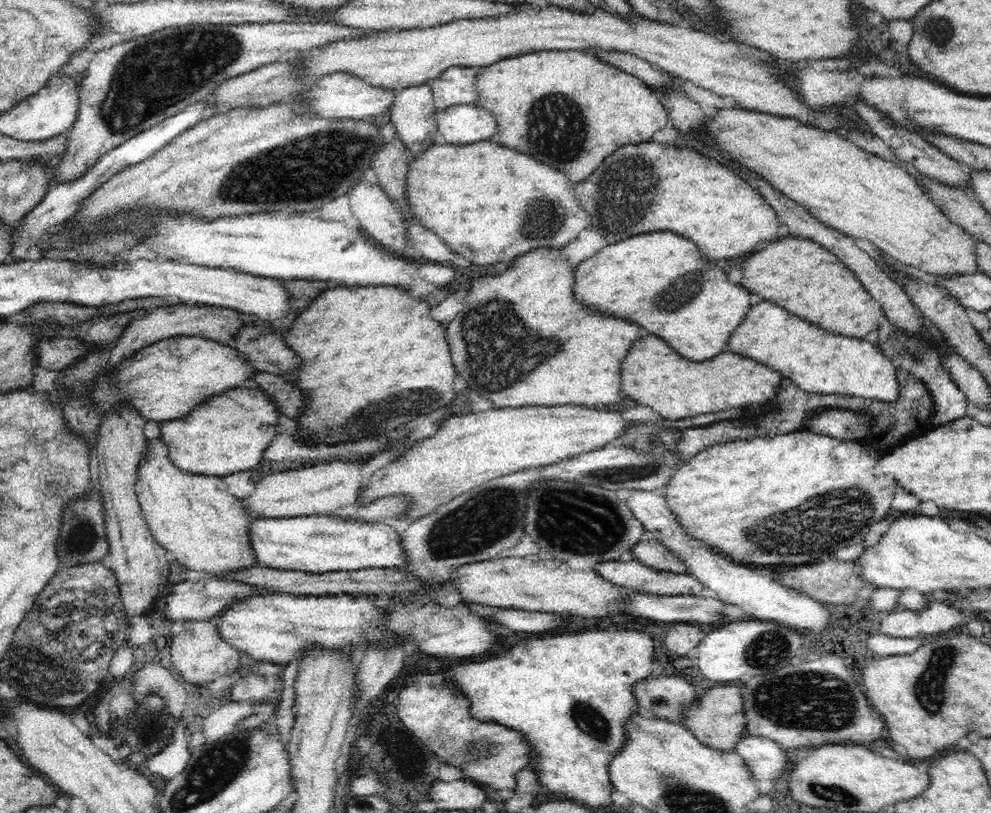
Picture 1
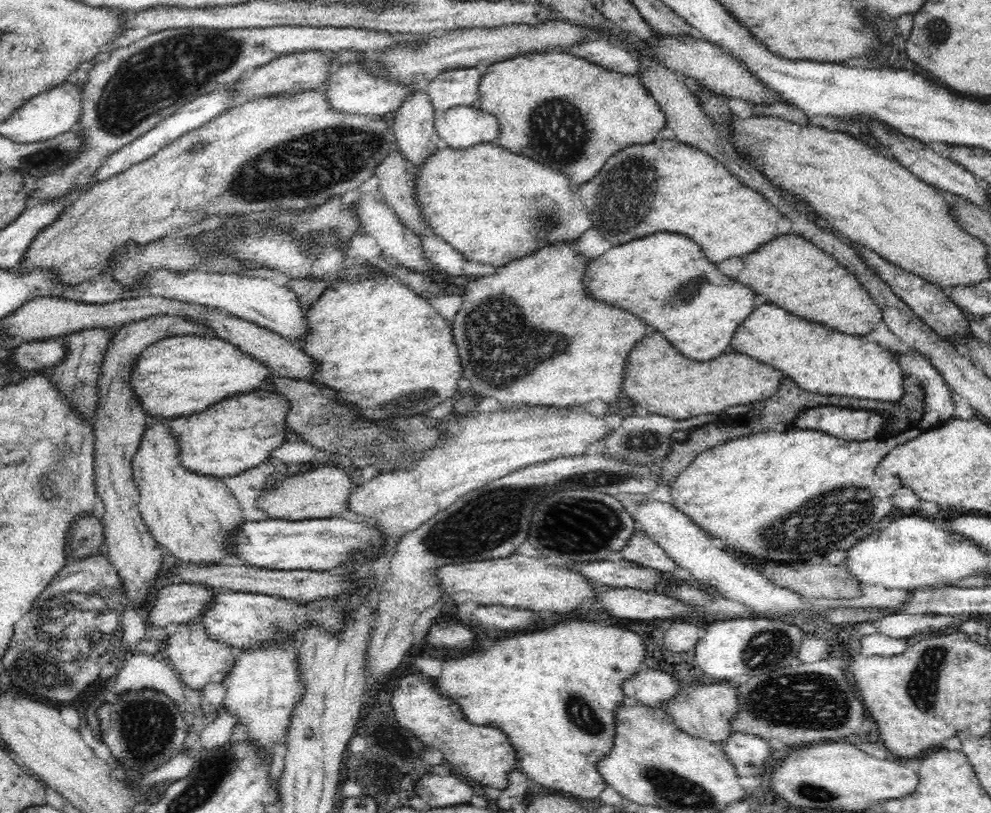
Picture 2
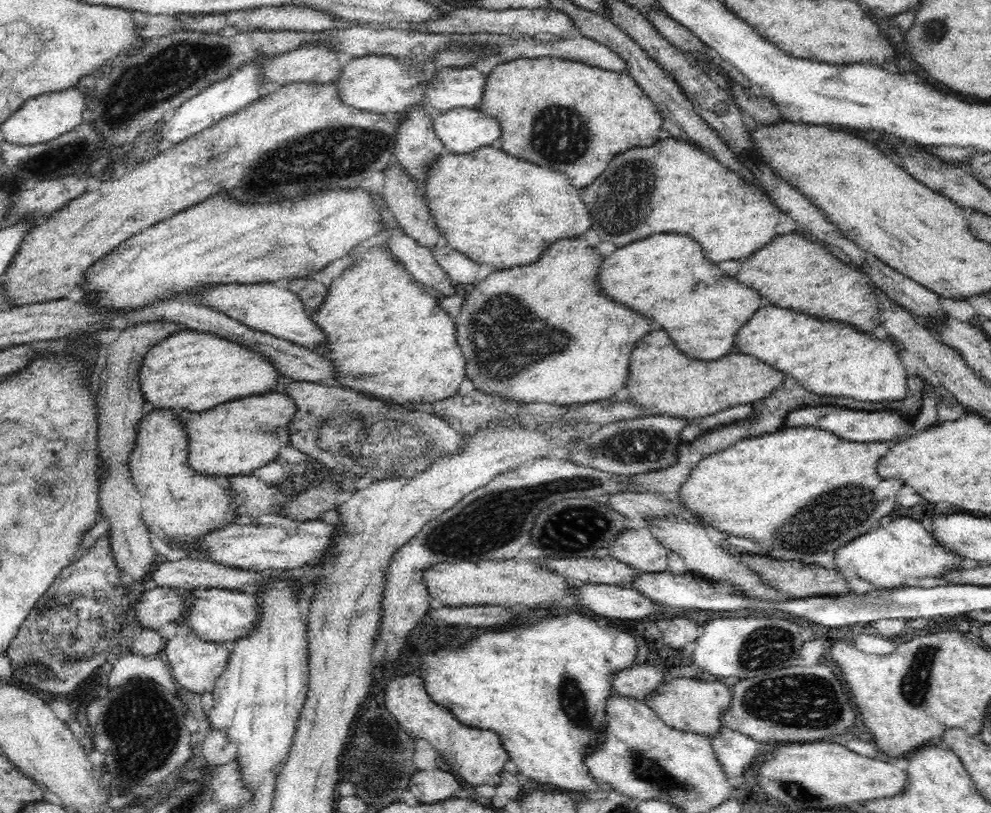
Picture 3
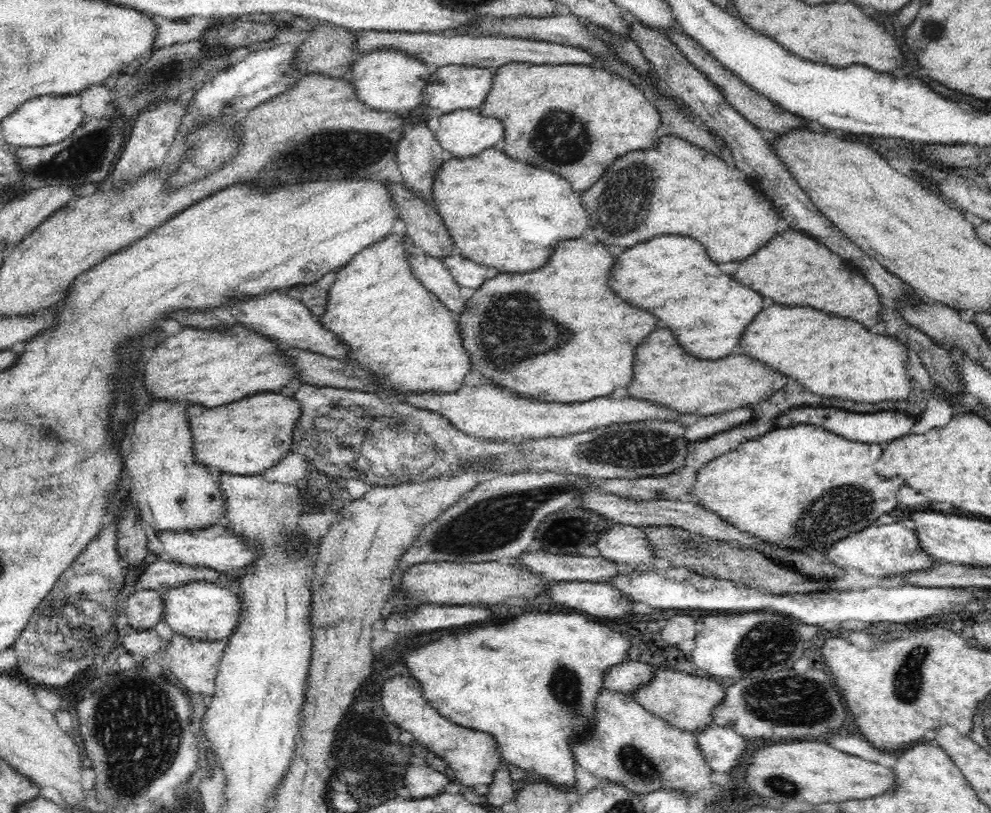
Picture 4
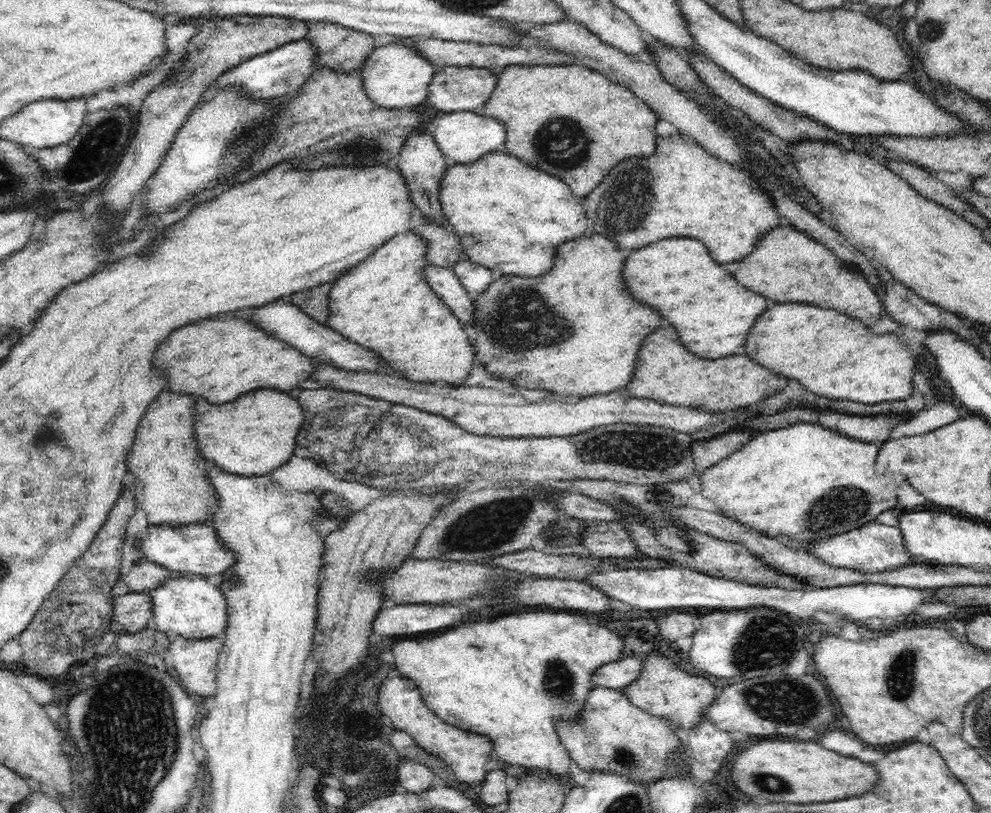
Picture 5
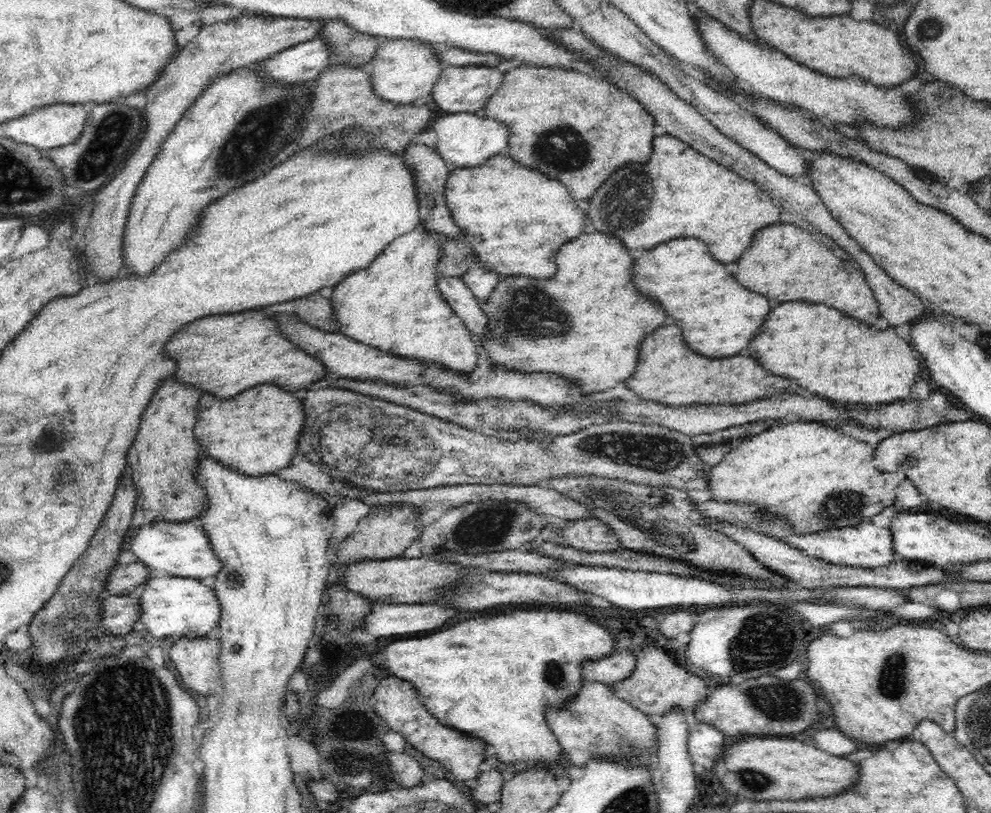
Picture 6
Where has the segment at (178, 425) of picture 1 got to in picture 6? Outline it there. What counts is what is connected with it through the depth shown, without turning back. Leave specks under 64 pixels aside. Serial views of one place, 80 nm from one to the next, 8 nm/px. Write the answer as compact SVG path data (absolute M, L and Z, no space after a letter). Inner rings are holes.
M274 384L249 389L242 396L234 396L234 400L214 400L214 396L202 394L193 431L203 454L230 470L257 477L290 466L305 416L302 402Z

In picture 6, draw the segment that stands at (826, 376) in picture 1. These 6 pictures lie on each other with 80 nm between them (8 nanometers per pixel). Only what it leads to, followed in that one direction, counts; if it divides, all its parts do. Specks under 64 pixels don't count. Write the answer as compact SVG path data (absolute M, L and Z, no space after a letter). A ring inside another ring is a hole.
M790 302L776 306L754 340L748 346L752 358L758 360L766 370L776 376L800 380L802 390L810 390L840 404L860 404L882 406L888 403L903 401L912 392L912 386L920 374L920 360L914 356L914 349L906 340L894 333L894 328L877 330L869 324L862 324L842 312L806 302Z

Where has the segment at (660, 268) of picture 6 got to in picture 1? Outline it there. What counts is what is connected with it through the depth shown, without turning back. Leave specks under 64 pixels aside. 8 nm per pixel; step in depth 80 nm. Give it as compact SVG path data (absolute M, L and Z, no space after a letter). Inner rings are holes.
M650 232L607 244L576 268L574 296L590 308L638 322L694 362L724 352L730 332L752 306L746 288L728 282L726 274L706 260L694 242L672 232Z

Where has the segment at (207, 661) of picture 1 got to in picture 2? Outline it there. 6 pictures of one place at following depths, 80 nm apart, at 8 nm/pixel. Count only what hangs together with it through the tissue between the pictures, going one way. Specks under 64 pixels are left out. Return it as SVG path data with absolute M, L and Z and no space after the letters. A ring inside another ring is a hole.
M192 621L178 626L176 633L168 639L168 646L163 649L168 654L166 661L170 664L173 672L176 673L182 682L192 690L202 691L208 684L221 682L223 678L234 668L237 662L239 649L214 640L209 636L209 630L200 622Z

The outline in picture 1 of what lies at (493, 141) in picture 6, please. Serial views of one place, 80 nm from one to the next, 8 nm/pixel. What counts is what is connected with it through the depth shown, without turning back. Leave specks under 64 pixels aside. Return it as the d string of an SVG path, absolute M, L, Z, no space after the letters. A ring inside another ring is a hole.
M458 104L435 115L438 133L447 144L468 145L491 141L498 133L495 117L476 104Z

